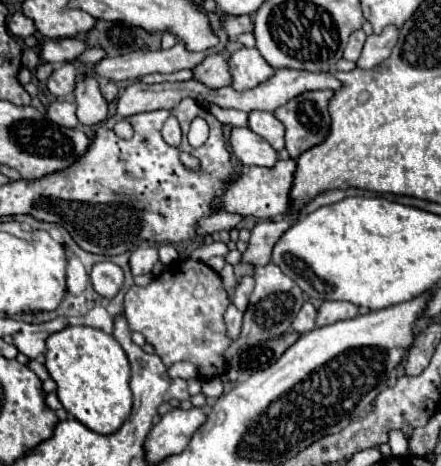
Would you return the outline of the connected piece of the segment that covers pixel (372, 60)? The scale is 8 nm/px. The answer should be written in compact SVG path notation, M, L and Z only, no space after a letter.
M386 27L380 35L370 35L366 39L366 45L362 49L360 61L356 61L356 67L360 69L372 69L380 65L394 49L398 41L398 29L396 27Z

